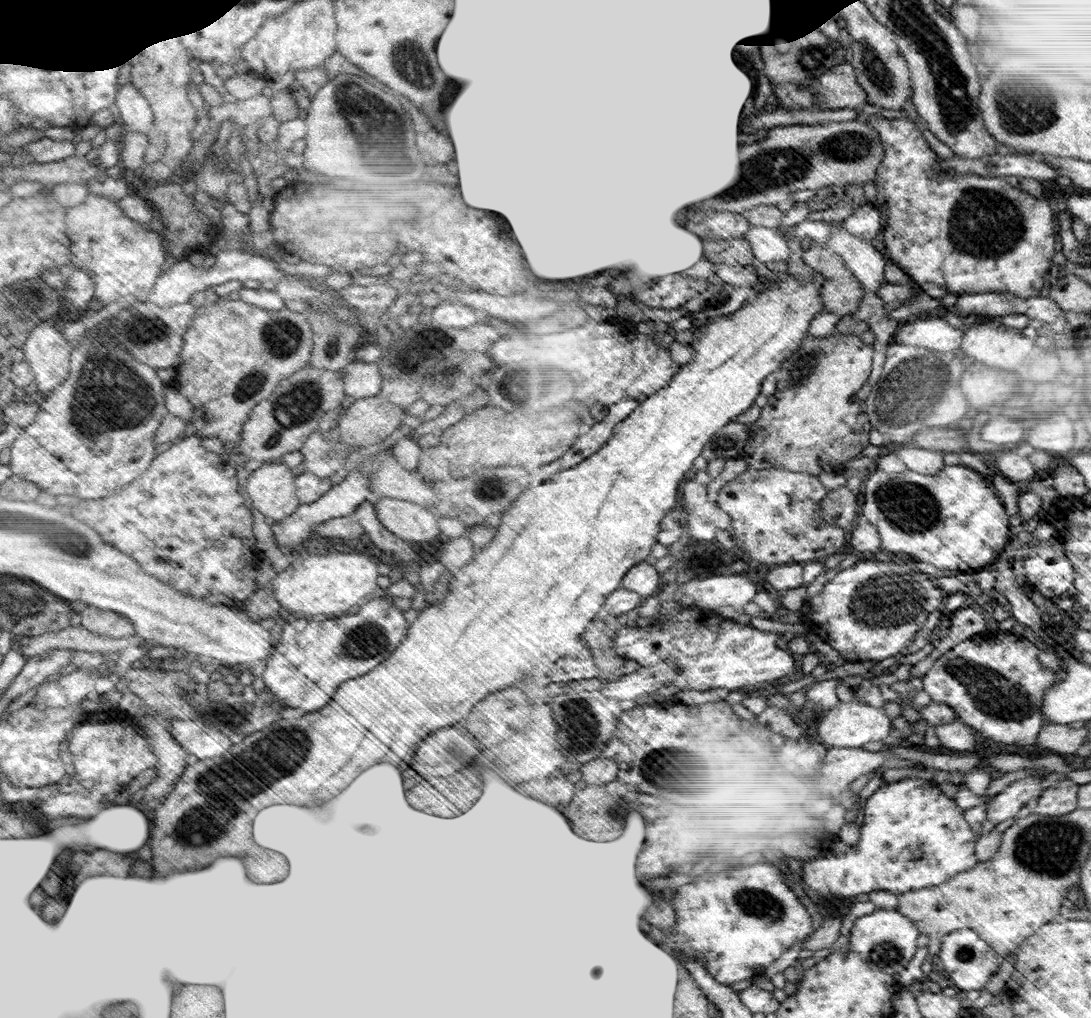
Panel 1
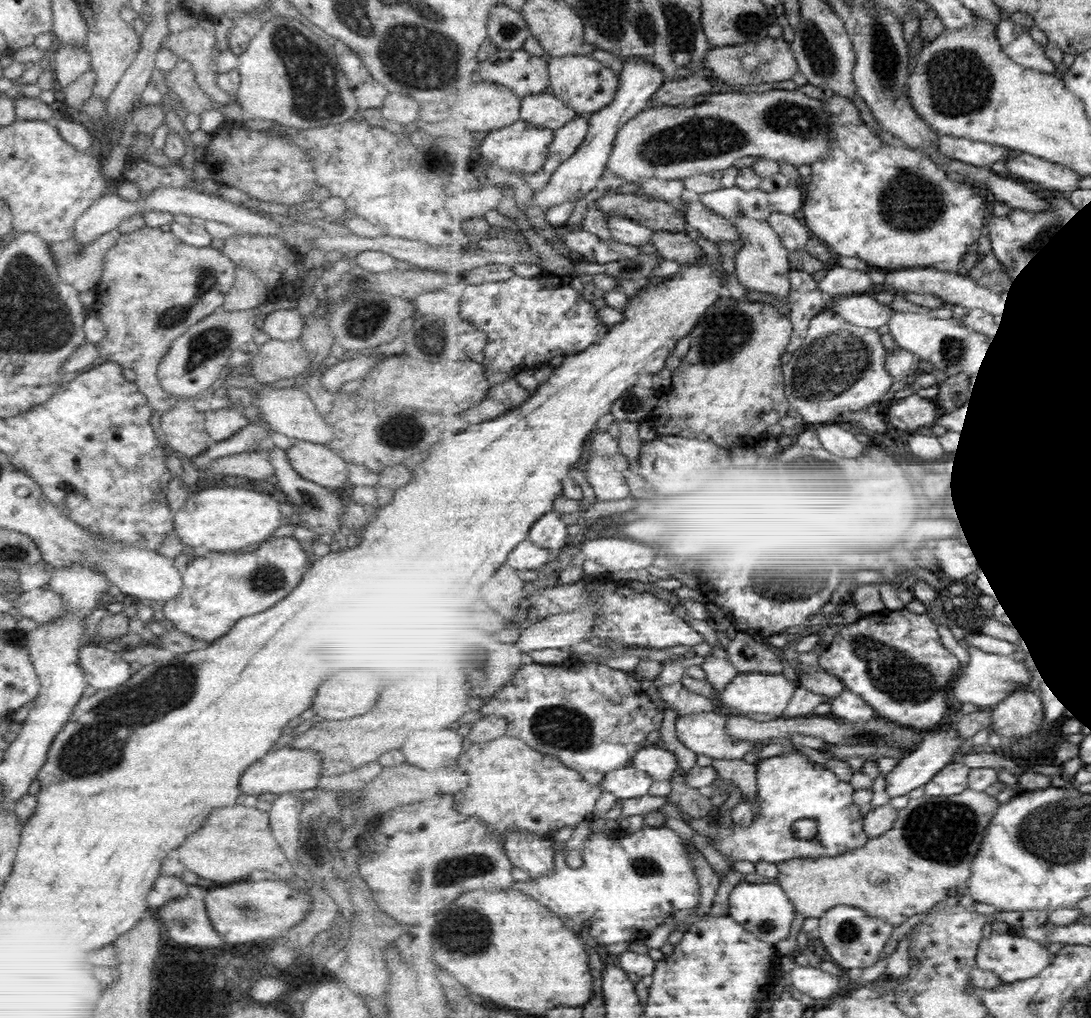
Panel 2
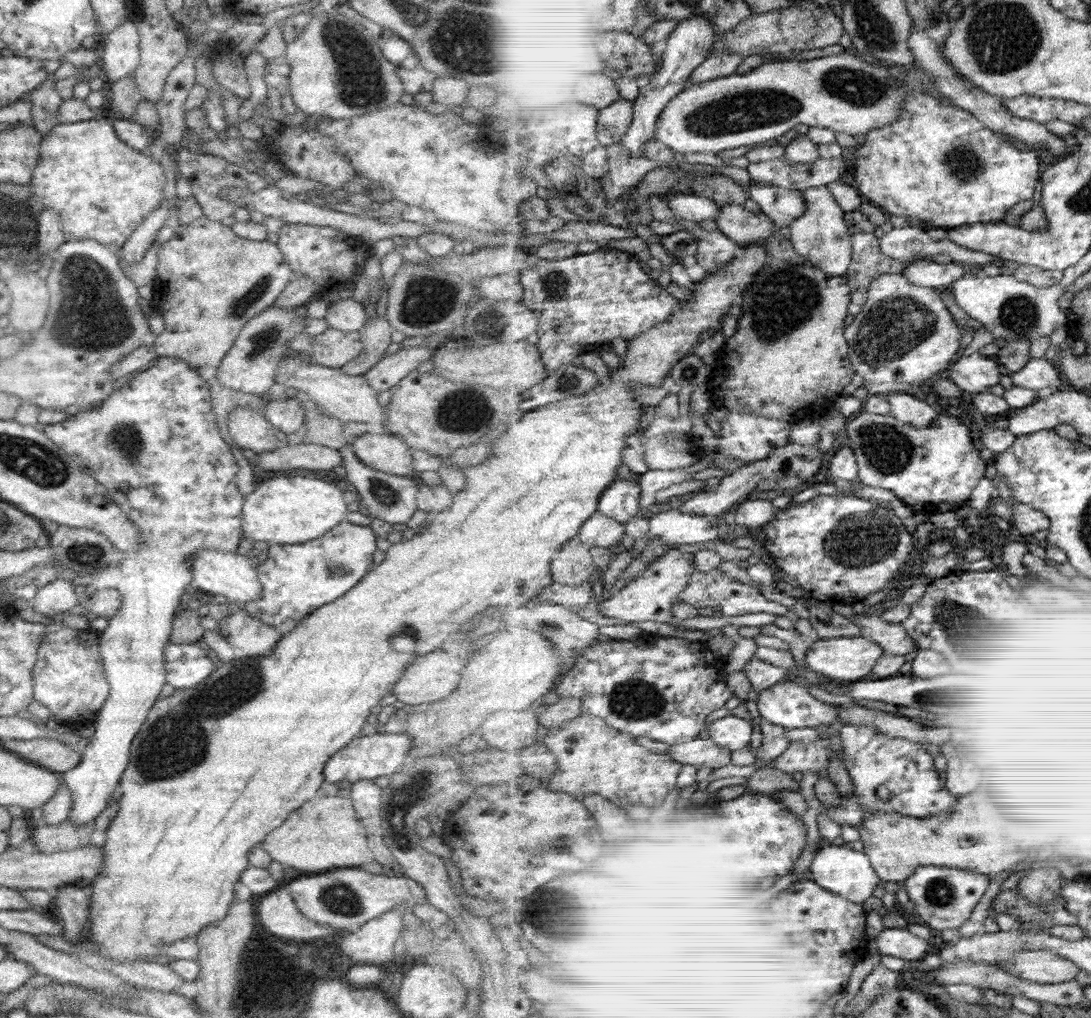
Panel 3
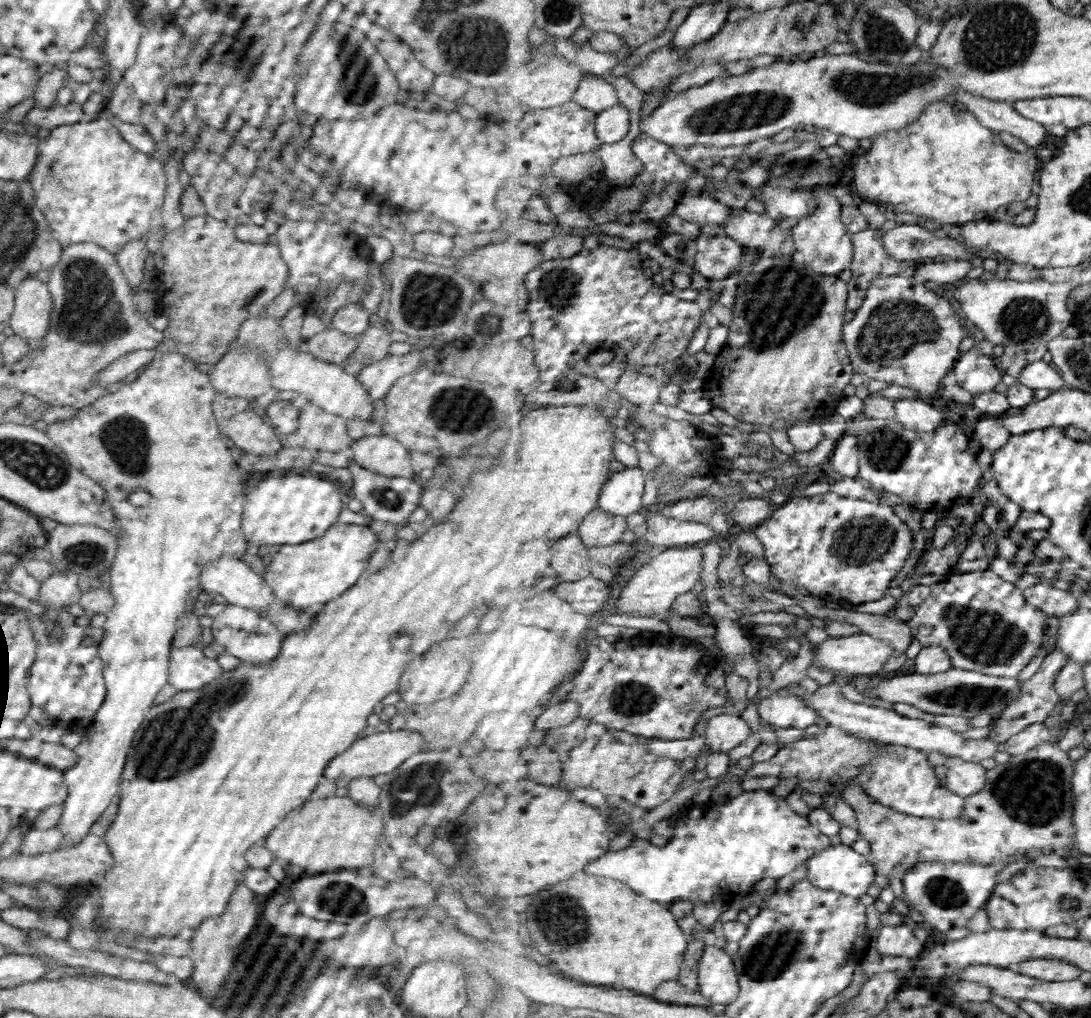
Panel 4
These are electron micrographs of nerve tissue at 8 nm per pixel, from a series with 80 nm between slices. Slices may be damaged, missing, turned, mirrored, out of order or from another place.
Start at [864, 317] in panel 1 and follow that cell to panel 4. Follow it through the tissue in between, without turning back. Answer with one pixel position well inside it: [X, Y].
[871, 262]

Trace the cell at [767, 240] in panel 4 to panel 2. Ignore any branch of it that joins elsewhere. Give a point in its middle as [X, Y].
[672, 246]

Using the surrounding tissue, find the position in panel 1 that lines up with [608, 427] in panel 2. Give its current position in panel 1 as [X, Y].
[695, 466]

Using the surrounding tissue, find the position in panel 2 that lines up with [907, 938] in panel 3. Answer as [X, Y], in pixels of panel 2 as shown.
[817, 975]

